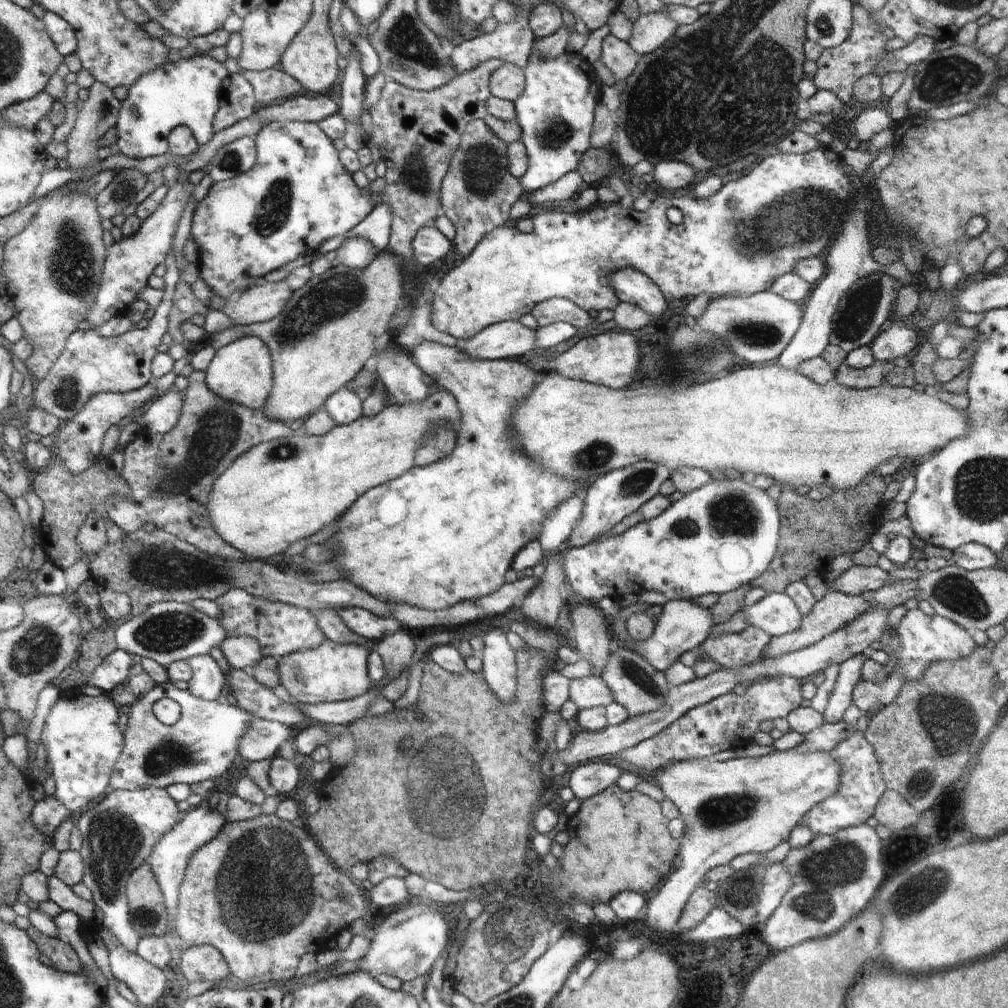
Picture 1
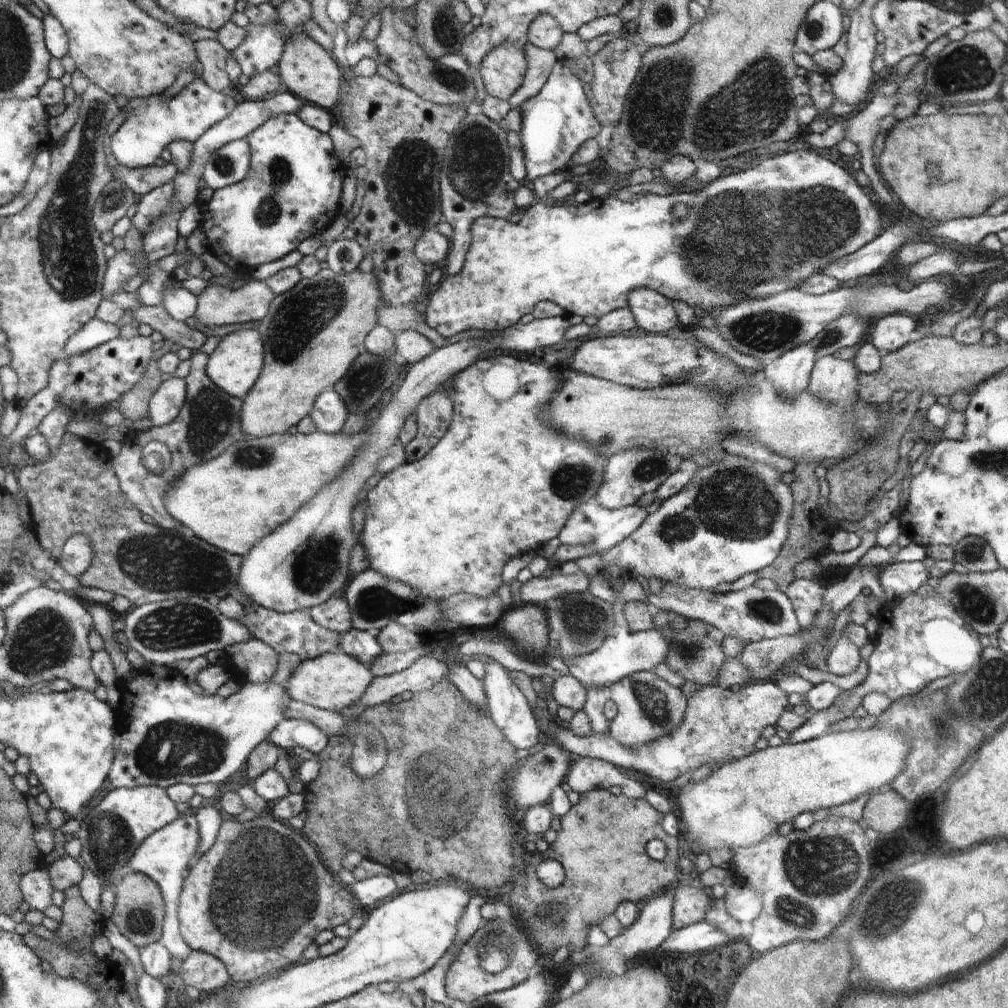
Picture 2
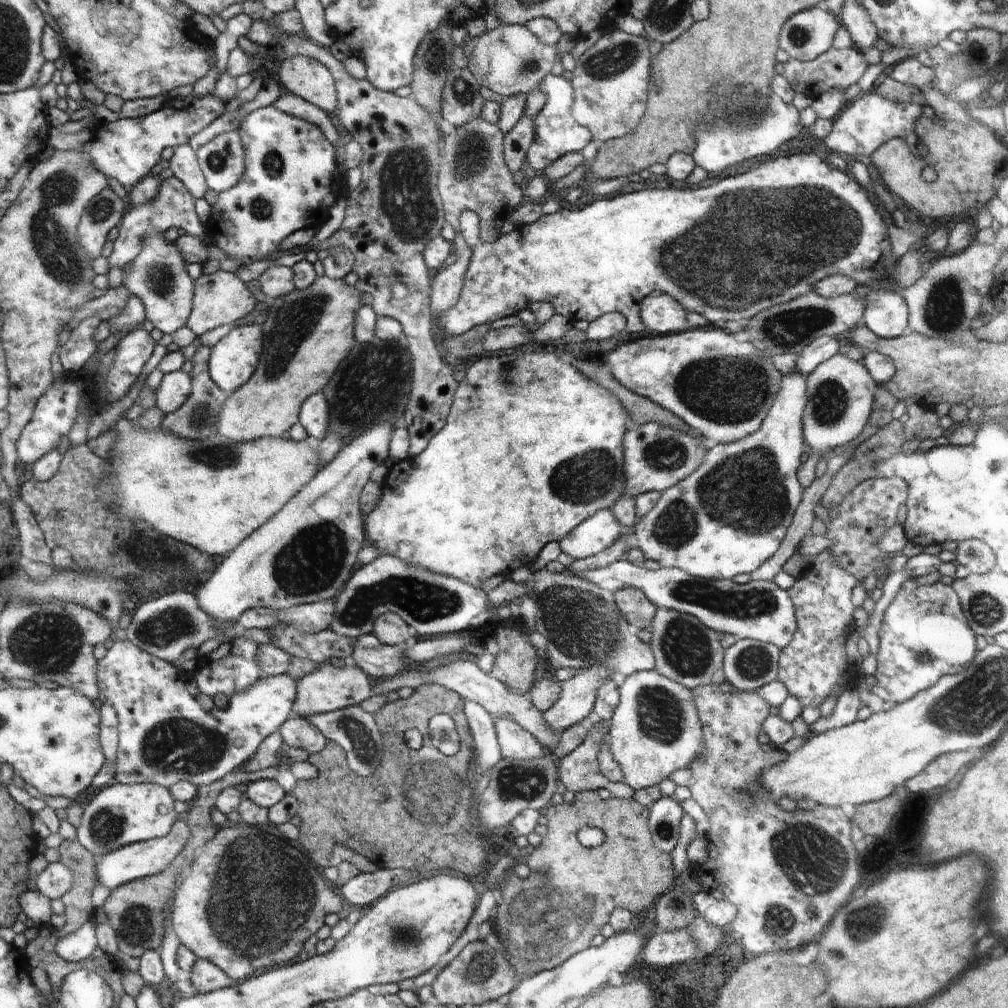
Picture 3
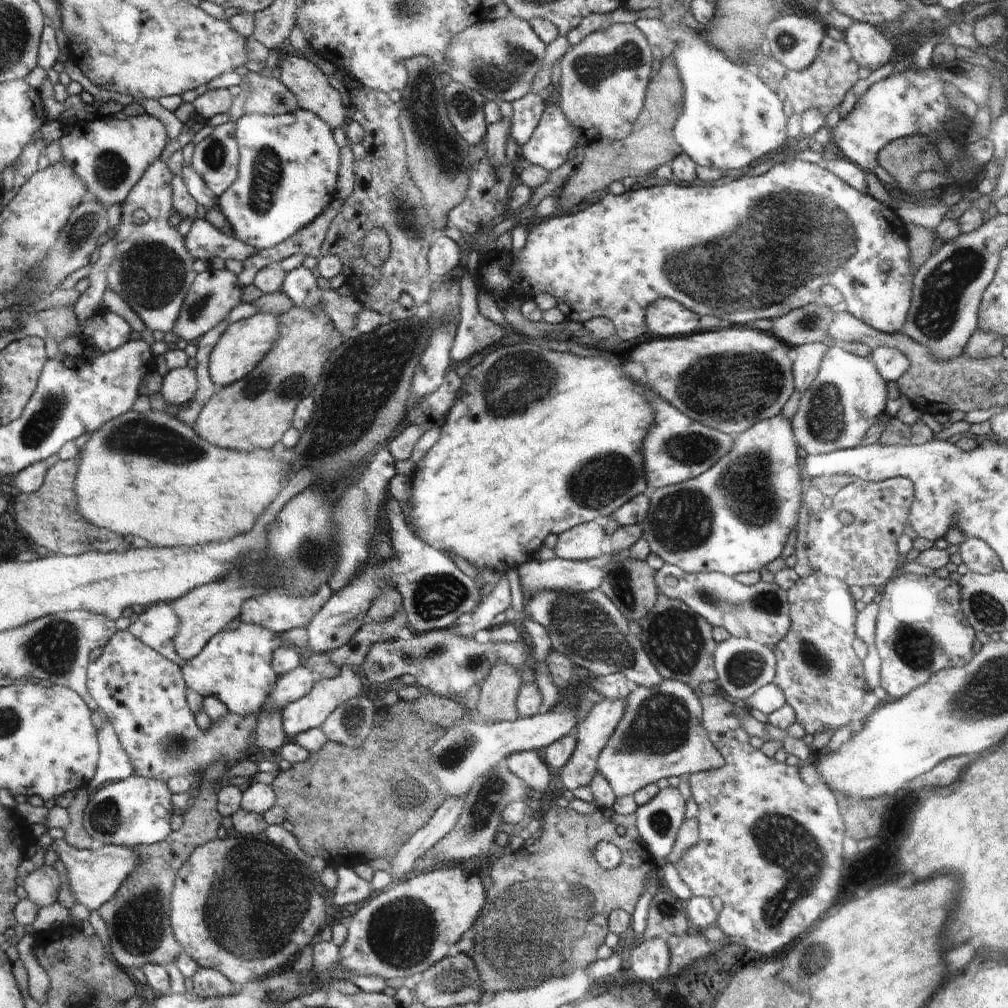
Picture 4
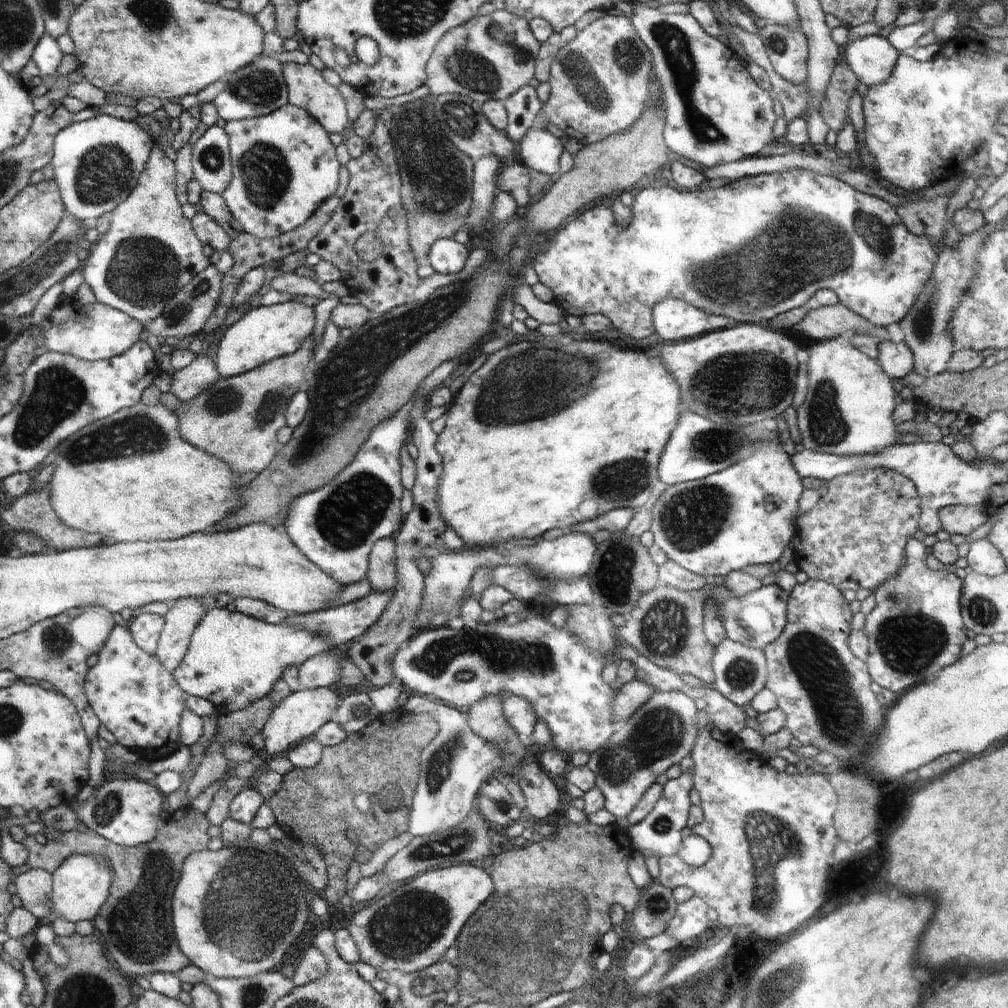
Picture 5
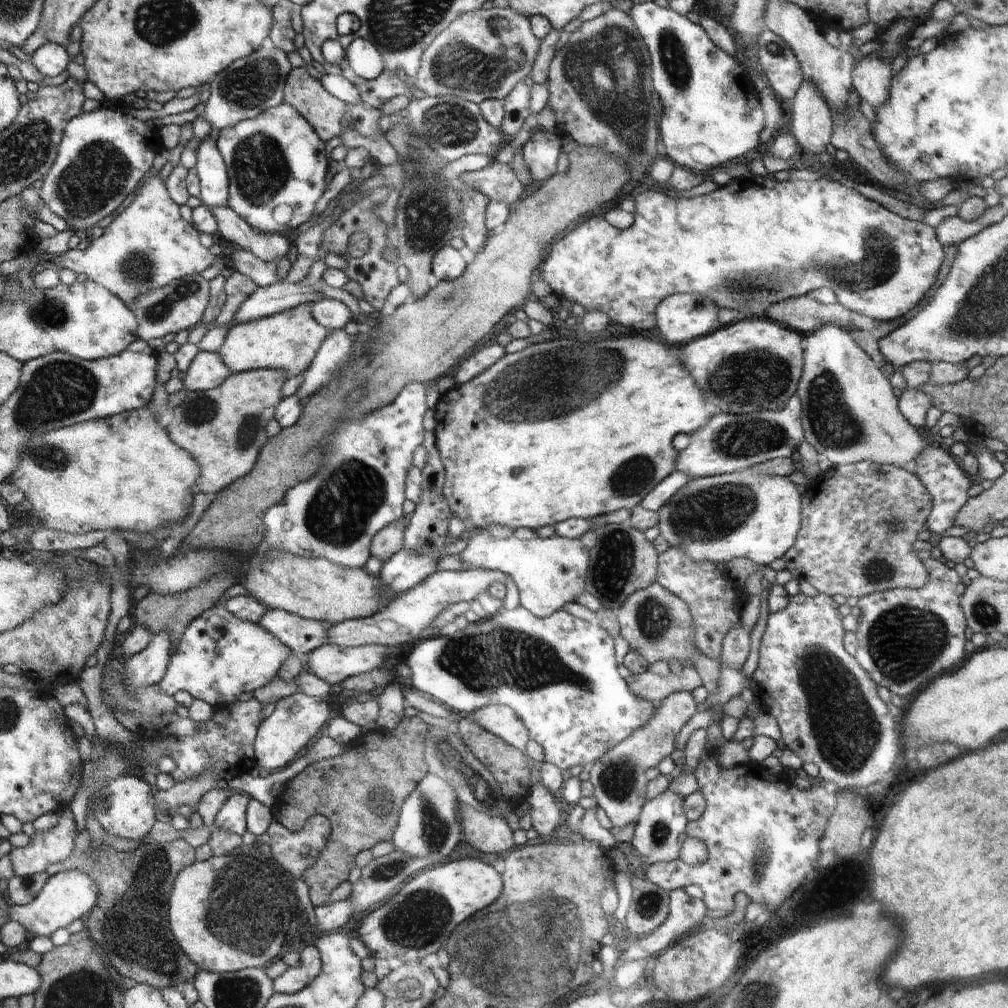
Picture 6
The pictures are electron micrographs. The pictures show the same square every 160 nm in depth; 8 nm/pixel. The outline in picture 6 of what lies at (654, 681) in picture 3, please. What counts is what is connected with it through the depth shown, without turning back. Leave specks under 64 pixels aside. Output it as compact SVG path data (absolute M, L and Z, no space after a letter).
M676 691L667 696L662 702L656 704L656 708L658 710L648 720L648 724L638 728L632 736L606 752L602 759L598 759L587 767L597 807L603 808L608 818L617 827L638 822L641 815L640 810L643 810L642 804L646 802L648 778L644 776L644 772L648 768L658 766L662 762L662 758L674 754L678 732L696 712L692 694L686 691Z

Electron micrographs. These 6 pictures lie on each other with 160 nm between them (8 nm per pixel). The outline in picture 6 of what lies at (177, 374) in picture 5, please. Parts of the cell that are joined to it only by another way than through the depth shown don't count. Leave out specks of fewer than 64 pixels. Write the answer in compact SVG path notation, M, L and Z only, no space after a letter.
M200 351L192 360L183 383L188 391L207 391L215 389L232 374L218 353Z

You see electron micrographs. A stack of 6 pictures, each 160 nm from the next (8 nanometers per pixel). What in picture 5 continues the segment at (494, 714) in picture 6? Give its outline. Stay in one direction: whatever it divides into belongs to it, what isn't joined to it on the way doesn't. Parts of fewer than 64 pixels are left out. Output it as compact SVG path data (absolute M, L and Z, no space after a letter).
M516 695L504 696L503 713L520 740L523 741L525 746L530 746L531 734L534 725L537 723L537 716L532 705Z

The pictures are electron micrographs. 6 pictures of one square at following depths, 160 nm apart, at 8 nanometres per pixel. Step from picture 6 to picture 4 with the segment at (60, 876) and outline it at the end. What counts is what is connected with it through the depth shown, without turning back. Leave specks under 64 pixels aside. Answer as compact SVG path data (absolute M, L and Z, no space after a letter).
M57 839L53 840L50 848L59 854L59 863L66 867L76 904L80 903L90 911L98 910L114 898L127 876L139 866L139 856L134 848L127 846L102 844L95 850L80 850L71 847L64 839Z

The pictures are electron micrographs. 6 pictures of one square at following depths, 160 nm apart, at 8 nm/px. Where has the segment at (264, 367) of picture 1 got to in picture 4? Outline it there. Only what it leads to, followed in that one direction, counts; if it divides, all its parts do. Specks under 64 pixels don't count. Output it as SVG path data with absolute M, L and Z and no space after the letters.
M256 313L255 315L243 319L240 322L229 324L215 344L210 356L211 379L220 387L231 385L250 374L271 348L276 344L282 326L280 326L280 316L270 313Z

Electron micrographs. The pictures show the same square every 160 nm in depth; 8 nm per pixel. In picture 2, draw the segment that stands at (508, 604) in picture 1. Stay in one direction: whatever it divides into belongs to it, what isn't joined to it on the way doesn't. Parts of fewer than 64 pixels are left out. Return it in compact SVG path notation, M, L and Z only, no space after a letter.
M555 572L532 577L520 587L517 597L512 597L513 605L516 606L519 602L543 605L559 601L565 596L588 589L589 579L590 576L584 572L573 575L560 575Z

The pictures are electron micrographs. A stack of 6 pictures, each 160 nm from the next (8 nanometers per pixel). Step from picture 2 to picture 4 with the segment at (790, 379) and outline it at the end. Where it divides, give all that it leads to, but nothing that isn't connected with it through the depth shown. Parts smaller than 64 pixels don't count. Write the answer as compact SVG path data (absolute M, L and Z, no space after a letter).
M780 414L753 424L735 435L734 447L702 475L684 483L649 491L650 510L642 524L651 552L687 573L718 571L733 577L740 572L762 571L784 550L800 510L800 466L791 420Z

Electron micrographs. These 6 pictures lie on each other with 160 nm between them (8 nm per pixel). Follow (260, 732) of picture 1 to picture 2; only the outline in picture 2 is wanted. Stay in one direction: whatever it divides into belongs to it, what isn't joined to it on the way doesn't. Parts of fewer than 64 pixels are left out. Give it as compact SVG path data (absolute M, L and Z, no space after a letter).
M284 718L268 740L282 751L289 752L295 746L302 746L317 755L327 747L329 736L308 721Z

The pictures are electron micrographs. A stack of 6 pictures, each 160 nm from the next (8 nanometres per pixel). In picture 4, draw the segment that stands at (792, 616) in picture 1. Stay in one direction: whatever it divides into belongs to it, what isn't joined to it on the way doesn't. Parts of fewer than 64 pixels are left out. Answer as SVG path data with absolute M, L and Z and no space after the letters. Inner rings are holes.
M600 555L595 559L571 561L568 559L561 559L560 557L549 560L534 560L528 561L520 565L518 570L519 580L522 586L530 590L531 596L534 591L543 590L559 590L560 593L564 591L593 591L599 588L601 582L605 580L607 574L616 566L611 564L613 562L611 555ZM668 563L655 571L654 580L659 594L682 601L708 624L714 628L725 628L732 637L752 639L774 648L790 630L787 591L782 590L775 582L761 580L748 586L718 571L687 573Z

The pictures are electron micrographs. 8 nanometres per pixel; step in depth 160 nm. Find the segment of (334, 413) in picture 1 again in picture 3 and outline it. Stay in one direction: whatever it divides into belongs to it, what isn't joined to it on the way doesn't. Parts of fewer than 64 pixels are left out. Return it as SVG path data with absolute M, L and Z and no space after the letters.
M320 391L304 402L299 412L299 422L310 438L319 442L329 432L329 414L329 402L323 391Z

